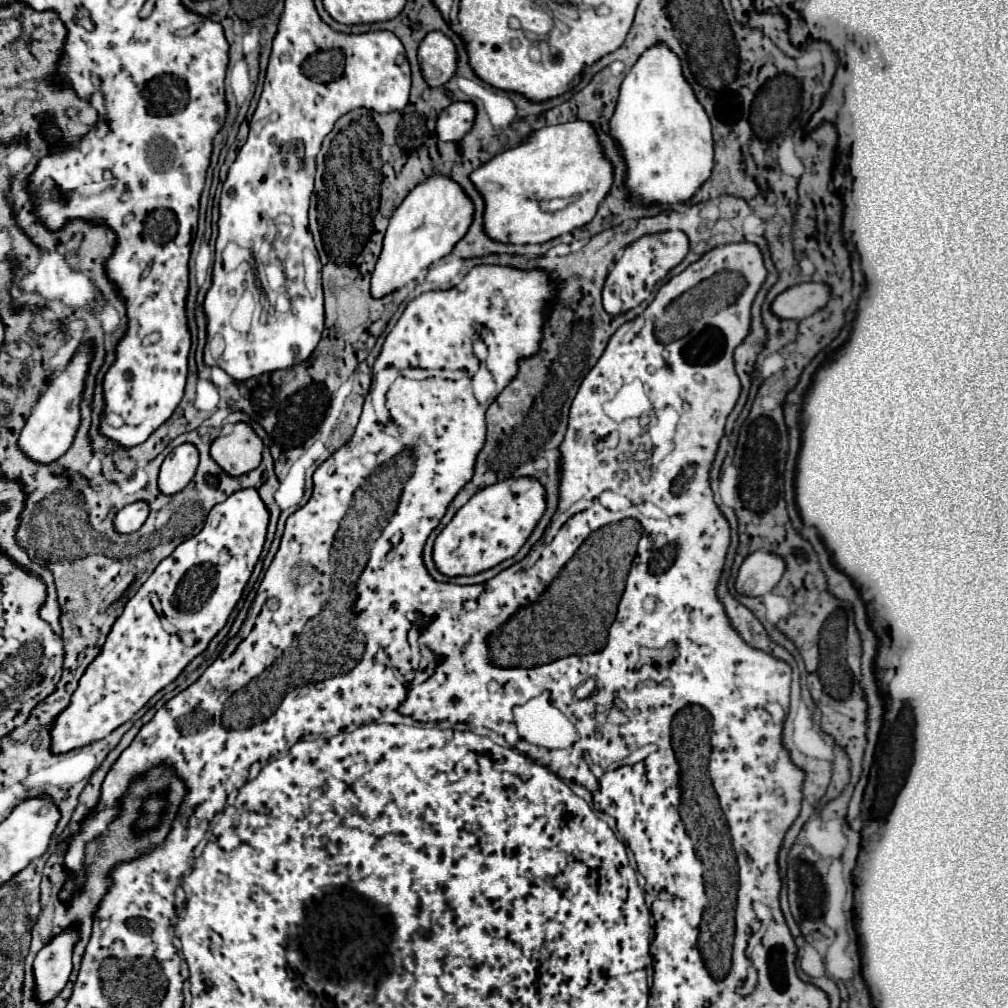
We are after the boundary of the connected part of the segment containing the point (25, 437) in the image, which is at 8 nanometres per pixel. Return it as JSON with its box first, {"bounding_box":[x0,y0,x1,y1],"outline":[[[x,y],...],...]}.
{"bounding_box":[17,344,91,464],"outline":[[[83,344],[73,360],[65,366],[65,370],[47,386],[47,390],[39,396],[39,400],[33,406],[31,416],[25,422],[25,428],[19,434],[17,446],[19,450],[37,464],[51,464],[57,458],[61,458],[69,446],[73,444],[77,426],[79,426],[79,400],[87,376],[87,366],[91,362],[91,346]]]}

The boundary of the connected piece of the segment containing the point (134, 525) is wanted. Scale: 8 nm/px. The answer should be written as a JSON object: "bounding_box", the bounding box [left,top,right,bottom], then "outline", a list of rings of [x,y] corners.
{"bounding_box":[113,502,147,534],"outline":[[[133,502],[117,512],[117,516],[113,520],[113,528],[119,534],[131,534],[141,528],[143,520],[147,520],[147,504]]]}

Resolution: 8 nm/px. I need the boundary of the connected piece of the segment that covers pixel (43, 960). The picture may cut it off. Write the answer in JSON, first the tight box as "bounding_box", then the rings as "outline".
{"bounding_box":[33,928,79,1006],"outline":[[[69,928],[63,934],[55,936],[37,954],[33,962],[33,976],[35,976],[33,998],[41,1006],[49,1004],[65,988],[71,974],[71,954],[77,938],[79,938],[77,930]]]}

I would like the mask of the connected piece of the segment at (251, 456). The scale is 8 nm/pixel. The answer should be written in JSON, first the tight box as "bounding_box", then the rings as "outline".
{"bounding_box":[209,424,263,476],"outline":[[[235,424],[233,432],[211,442],[209,456],[229,476],[243,476],[261,464],[263,442],[249,424]]]}

